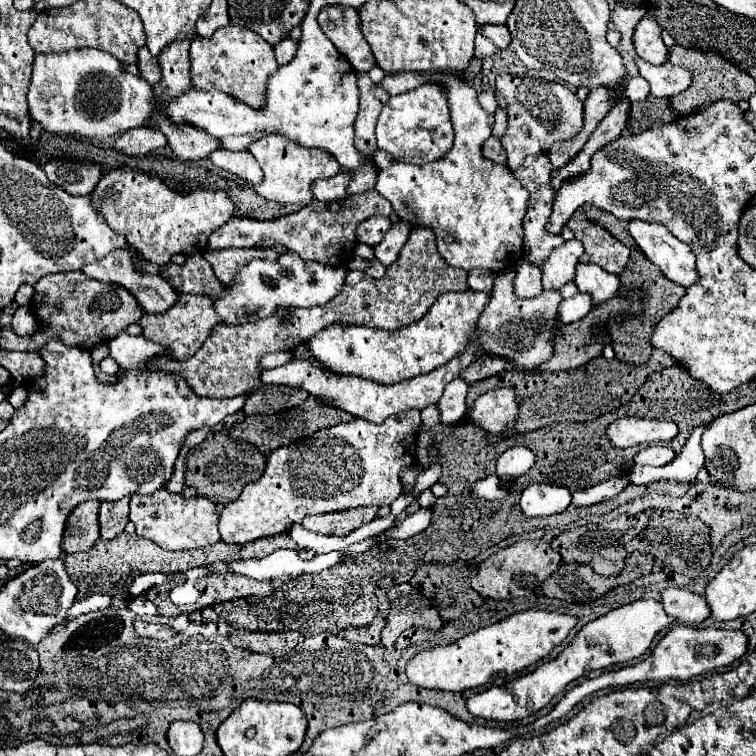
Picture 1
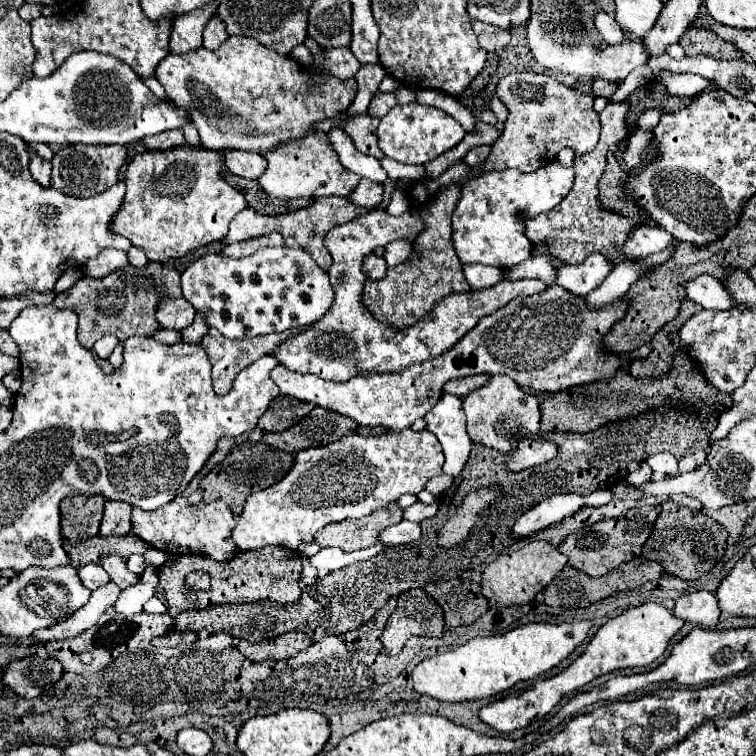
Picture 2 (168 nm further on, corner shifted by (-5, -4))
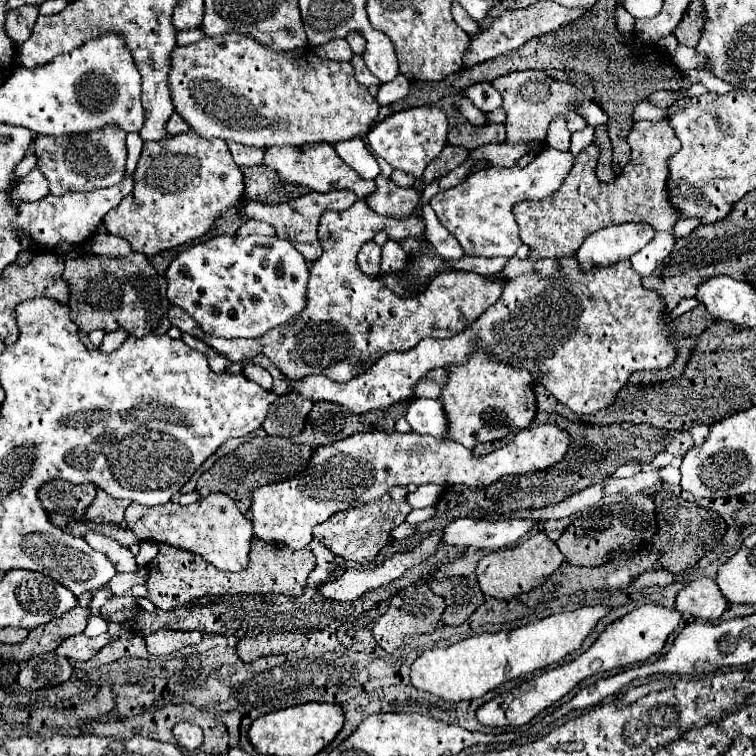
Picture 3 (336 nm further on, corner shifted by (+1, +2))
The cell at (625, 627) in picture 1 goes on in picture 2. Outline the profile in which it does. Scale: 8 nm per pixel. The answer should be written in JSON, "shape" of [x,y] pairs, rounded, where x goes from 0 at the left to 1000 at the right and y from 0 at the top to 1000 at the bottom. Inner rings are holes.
{"shape":[[[853,798],[848,803],[829,806],[819,816],[813,816],[803,827],[798,827],[787,837],[782,851],[776,853],[774,864],[766,866],[739,893],[734,893],[729,898],[716,898],[716,901],[710,901],[710,909],[702,909],[687,919],[673,919],[673,922],[665,922],[665,925],[657,925],[657,927],[642,933],[634,940],[634,948],[639,956],[657,964],[660,970],[676,970],[681,964],[692,964],[702,954],[718,951],[750,917],[769,911],[779,901],[784,901],[795,893],[803,893],[808,888],[861,880],[866,872],[872,872],[880,864],[888,843],[903,829],[903,824],[906,824],[903,819],[893,816],[888,808],[882,808],[872,798]]]}

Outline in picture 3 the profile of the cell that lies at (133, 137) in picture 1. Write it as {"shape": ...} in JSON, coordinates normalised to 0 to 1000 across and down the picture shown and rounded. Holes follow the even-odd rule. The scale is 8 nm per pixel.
{"shape":[[[231,149],[231,152],[224,157],[224,163],[221,163],[221,173],[224,173],[224,179],[237,179],[237,176],[250,173],[250,165],[239,157],[239,152]]]}

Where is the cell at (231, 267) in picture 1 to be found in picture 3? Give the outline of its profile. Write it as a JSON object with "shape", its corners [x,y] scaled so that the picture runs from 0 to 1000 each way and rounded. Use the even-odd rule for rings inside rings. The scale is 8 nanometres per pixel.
{"shape":[[[327,292],[316,300],[313,306],[313,313],[327,313],[327,311],[349,311],[349,312],[362,312],[364,303],[356,298],[356,295],[345,295],[345,292]]]}

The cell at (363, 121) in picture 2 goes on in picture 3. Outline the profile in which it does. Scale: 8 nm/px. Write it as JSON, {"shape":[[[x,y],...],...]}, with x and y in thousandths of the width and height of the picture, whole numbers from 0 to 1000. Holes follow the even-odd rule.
{"shape":[[[319,44],[269,49],[261,57],[231,62],[226,73],[224,118],[231,147],[261,179],[271,184],[292,181],[327,194],[393,194],[422,187],[443,192],[467,181],[483,184],[501,149],[501,136],[488,126],[485,115],[472,112],[464,83],[427,81],[409,62],[364,70]]]}

